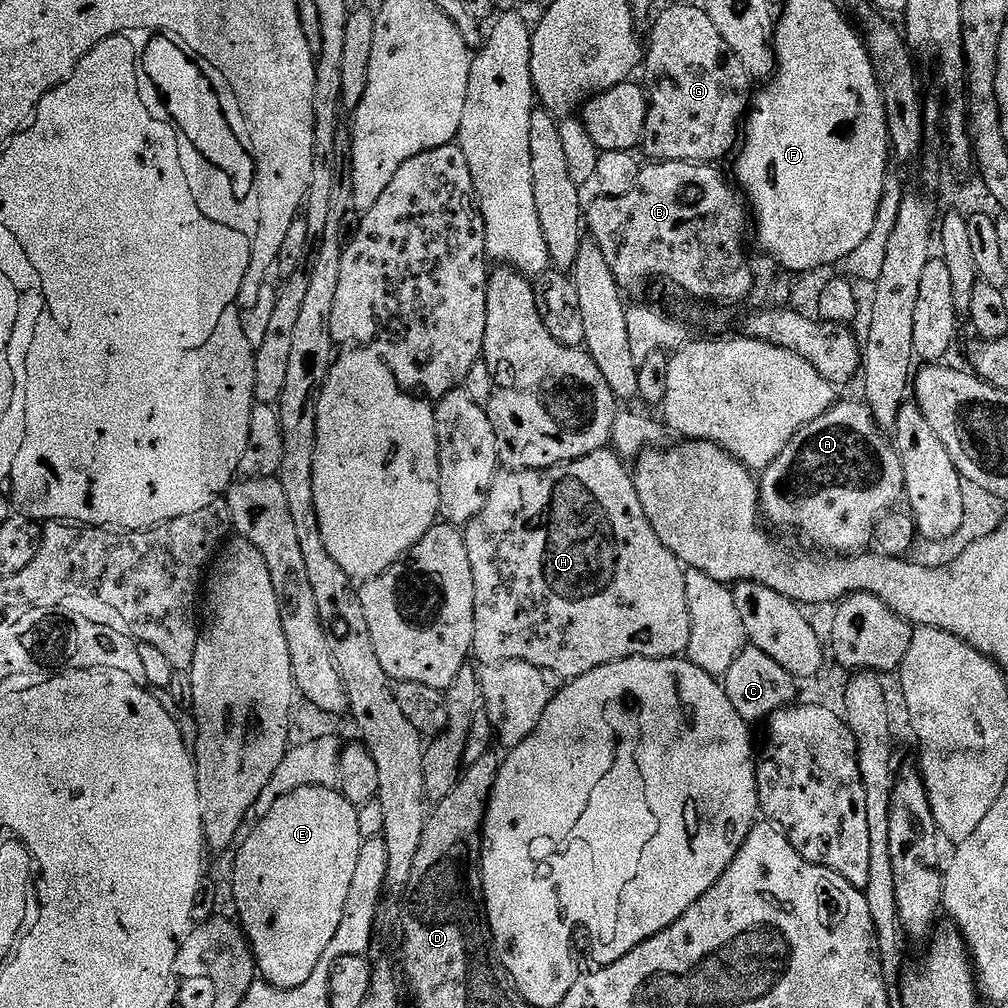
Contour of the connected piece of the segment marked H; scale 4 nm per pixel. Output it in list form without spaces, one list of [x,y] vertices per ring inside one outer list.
[[[601,450],[591,452],[590,455],[583,456],[581,460],[570,460],[566,464],[545,470],[533,470],[531,472],[497,471],[496,480],[488,492],[486,506],[482,510],[482,514],[478,514],[472,519],[471,523],[463,529],[463,534],[466,554],[470,554],[470,574],[474,574],[474,642],[472,643],[472,656],[481,665],[484,663],[484,666],[495,666],[505,664],[508,661],[520,661],[539,668],[545,673],[551,674],[553,672],[554,675],[561,676],[561,681],[571,682],[577,680],[579,676],[593,672],[595,668],[601,668],[619,660],[671,660],[687,653],[688,643],[690,642],[690,610],[688,609],[688,599],[686,598],[686,569],[676,557],[668,553],[666,546],[662,546],[658,534],[654,534],[654,526],[650,526],[650,522],[646,518],[646,510],[642,510],[642,502],[638,502],[638,490],[632,481],[632,472],[629,465],[615,451]]]

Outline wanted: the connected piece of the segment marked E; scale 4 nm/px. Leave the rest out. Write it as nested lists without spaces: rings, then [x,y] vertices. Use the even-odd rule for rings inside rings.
[[[335,787],[294,790],[287,792],[285,796],[273,799],[271,803],[272,809],[265,814],[264,821],[248,837],[246,837],[247,835],[243,837],[244,845],[242,845],[243,840],[239,845],[240,853],[237,854],[236,865],[232,868],[232,896],[236,899],[236,912],[240,915],[238,923],[243,928],[245,936],[248,937],[252,952],[256,955],[256,967],[259,975],[266,983],[272,984],[275,988],[301,988],[306,982],[306,978],[310,978],[310,974],[314,974],[326,946],[330,946],[334,934],[338,934],[338,922],[342,922],[344,917],[346,894],[350,894],[350,886],[354,882],[354,870],[358,866],[358,854],[362,843],[359,816],[361,813]]]

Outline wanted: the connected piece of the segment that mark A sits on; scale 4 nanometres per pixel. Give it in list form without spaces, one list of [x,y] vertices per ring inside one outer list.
[[[863,403],[840,404],[832,407],[814,422],[806,425],[782,450],[774,462],[759,477],[759,511],[776,528],[793,528],[809,536],[828,554],[860,554],[873,543],[876,528],[885,516],[893,511],[904,496],[904,471],[900,457],[891,443],[879,436],[872,413]]]

